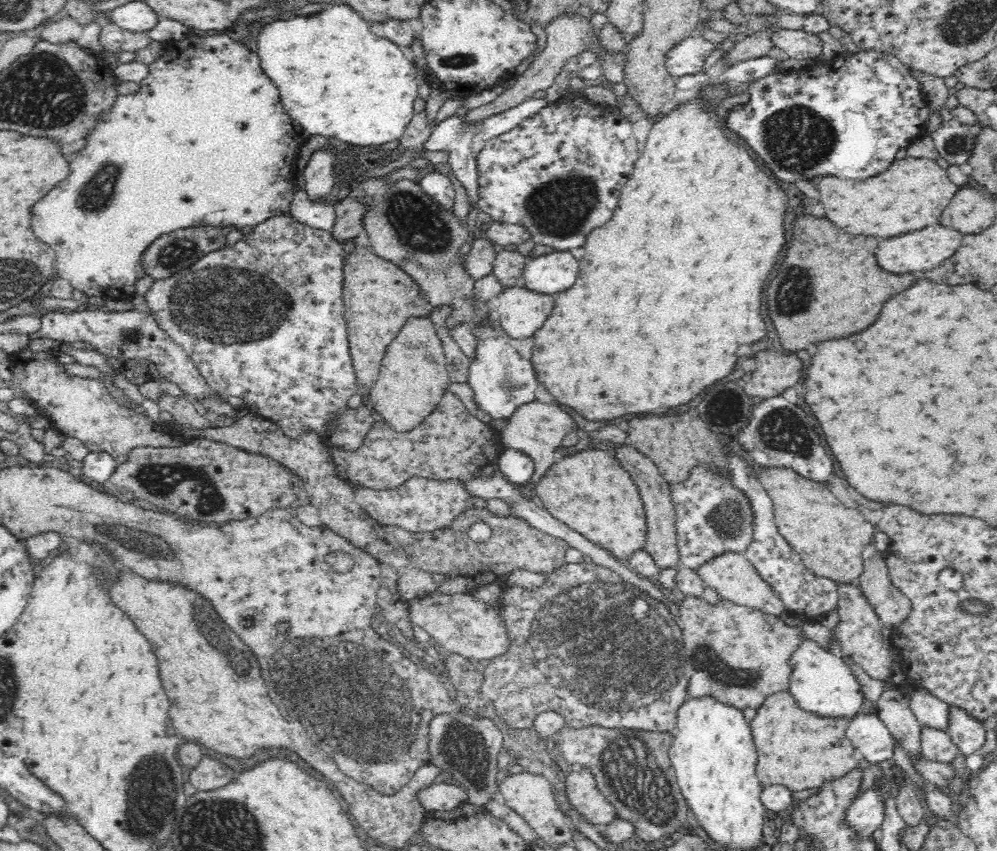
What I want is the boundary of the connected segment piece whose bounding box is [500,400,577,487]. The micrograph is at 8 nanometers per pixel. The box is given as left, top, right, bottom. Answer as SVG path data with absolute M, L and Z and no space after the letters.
M534 400L518 406L512 412L512 415L509 415L507 425L500 430L500 438L505 447L510 447L517 451L523 450L534 461L536 474L534 474L532 481L530 481L534 487L534 484L536 484L556 460L554 448L558 444L561 444L564 434L574 428L577 428L574 420L561 407Z

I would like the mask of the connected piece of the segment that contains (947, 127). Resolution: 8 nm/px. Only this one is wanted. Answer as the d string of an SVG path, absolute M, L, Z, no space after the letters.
M952 119L942 122L936 131L930 133L930 136L938 154L949 164L964 166L967 169L979 134L979 127L965 125Z

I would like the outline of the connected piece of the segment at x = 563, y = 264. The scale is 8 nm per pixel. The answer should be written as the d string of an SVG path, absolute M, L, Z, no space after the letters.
M553 251L527 258L522 270L522 285L551 295L570 288L579 273L579 261L570 251Z

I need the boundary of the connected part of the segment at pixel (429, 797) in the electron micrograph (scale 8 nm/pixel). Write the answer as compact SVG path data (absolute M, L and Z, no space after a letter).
M440 779L420 790L418 798L425 810L431 811L450 811L469 799L459 785L447 784Z

